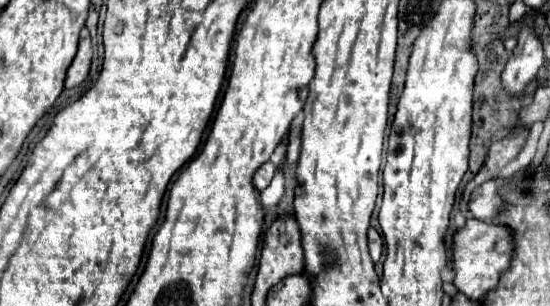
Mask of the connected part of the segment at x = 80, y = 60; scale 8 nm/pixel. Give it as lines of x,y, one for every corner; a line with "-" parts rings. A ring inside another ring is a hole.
83,29
81,31
81,41
79,41
79,51
67,71
67,79
65,79
65,87
77,87
81,85
87,75
89,75
89,67
91,67
91,57
93,57
93,47
91,47
91,39
89,39
89,31

